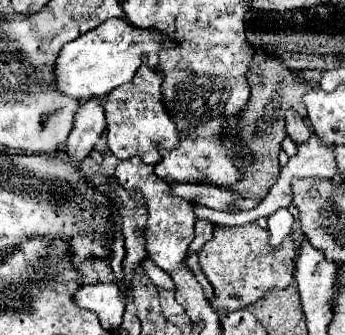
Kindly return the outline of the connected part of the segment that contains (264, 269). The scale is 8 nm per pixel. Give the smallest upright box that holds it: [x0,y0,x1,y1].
[200,223,298,311]

